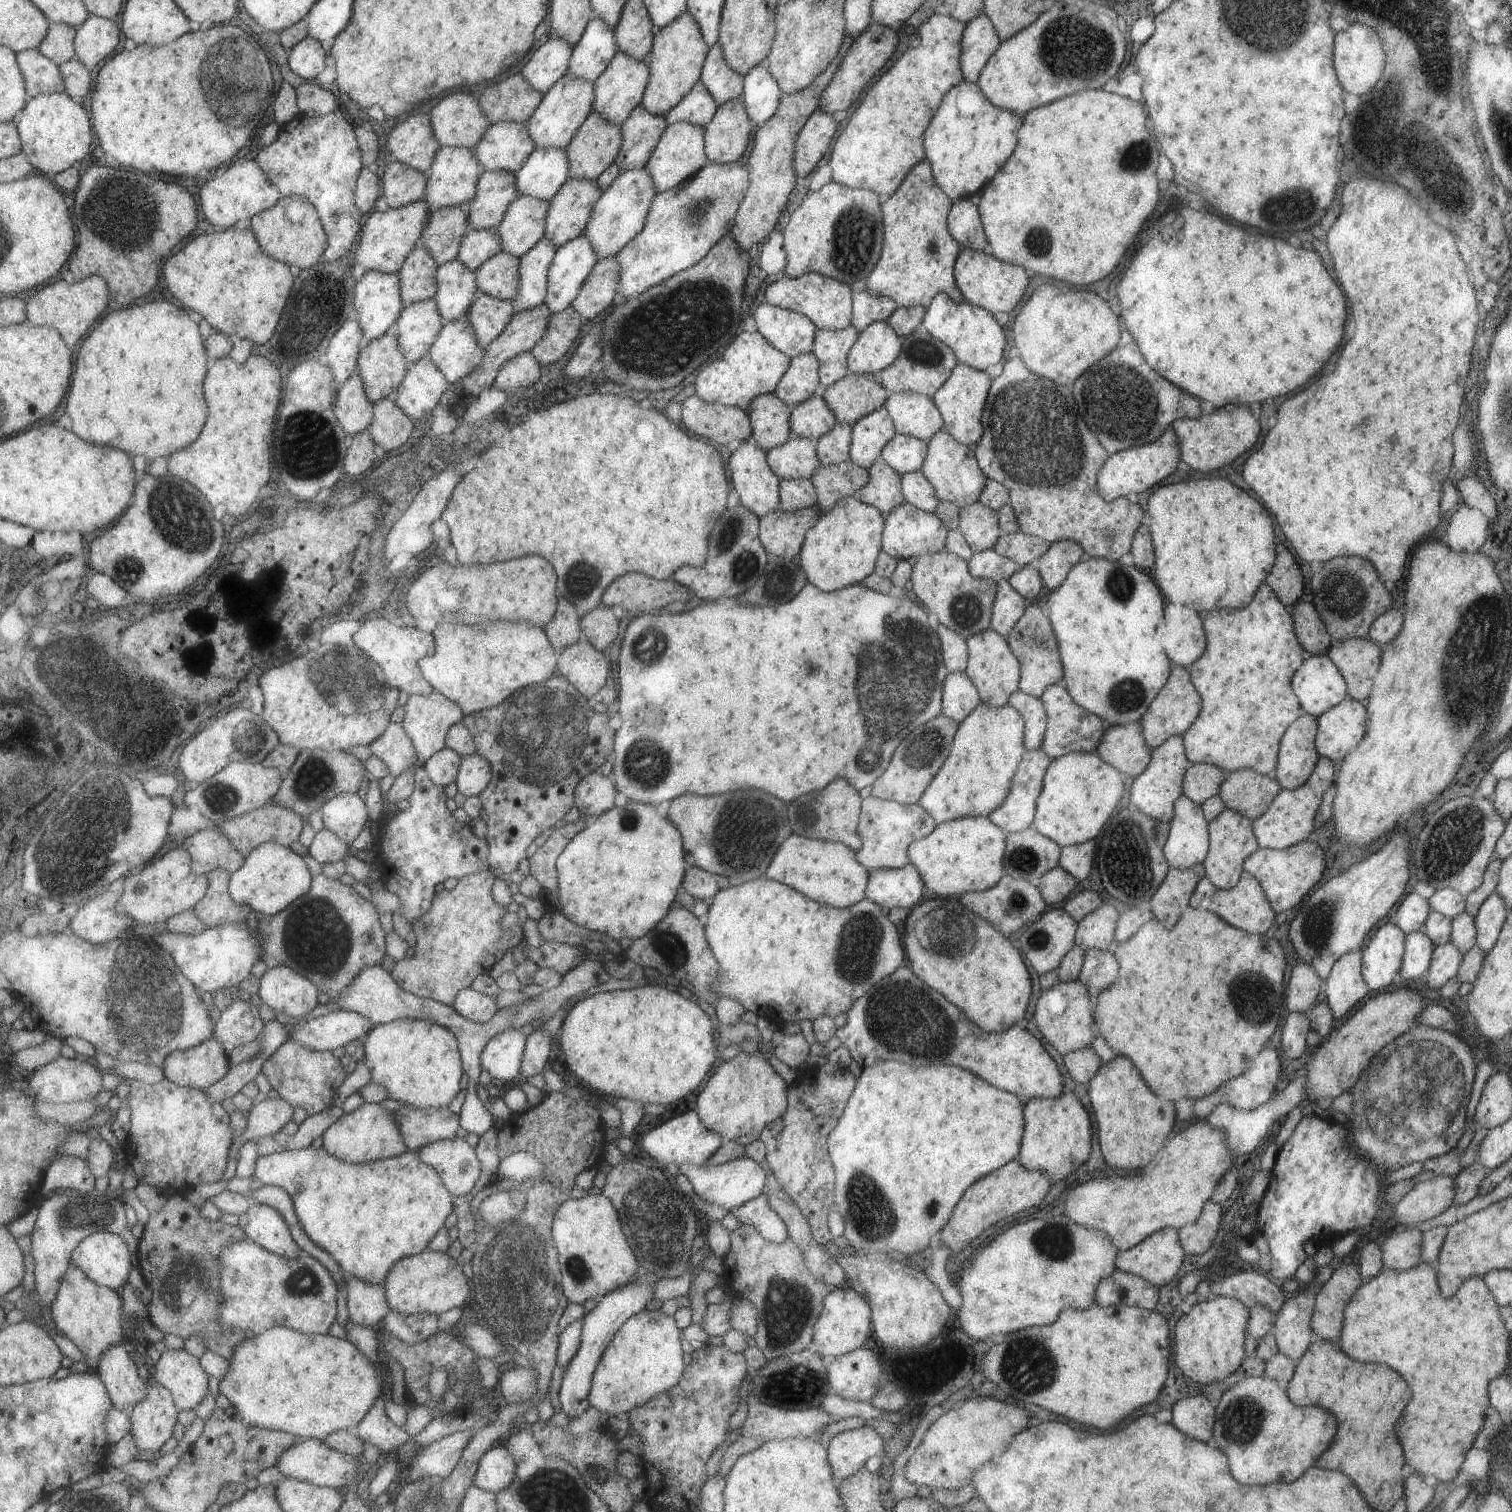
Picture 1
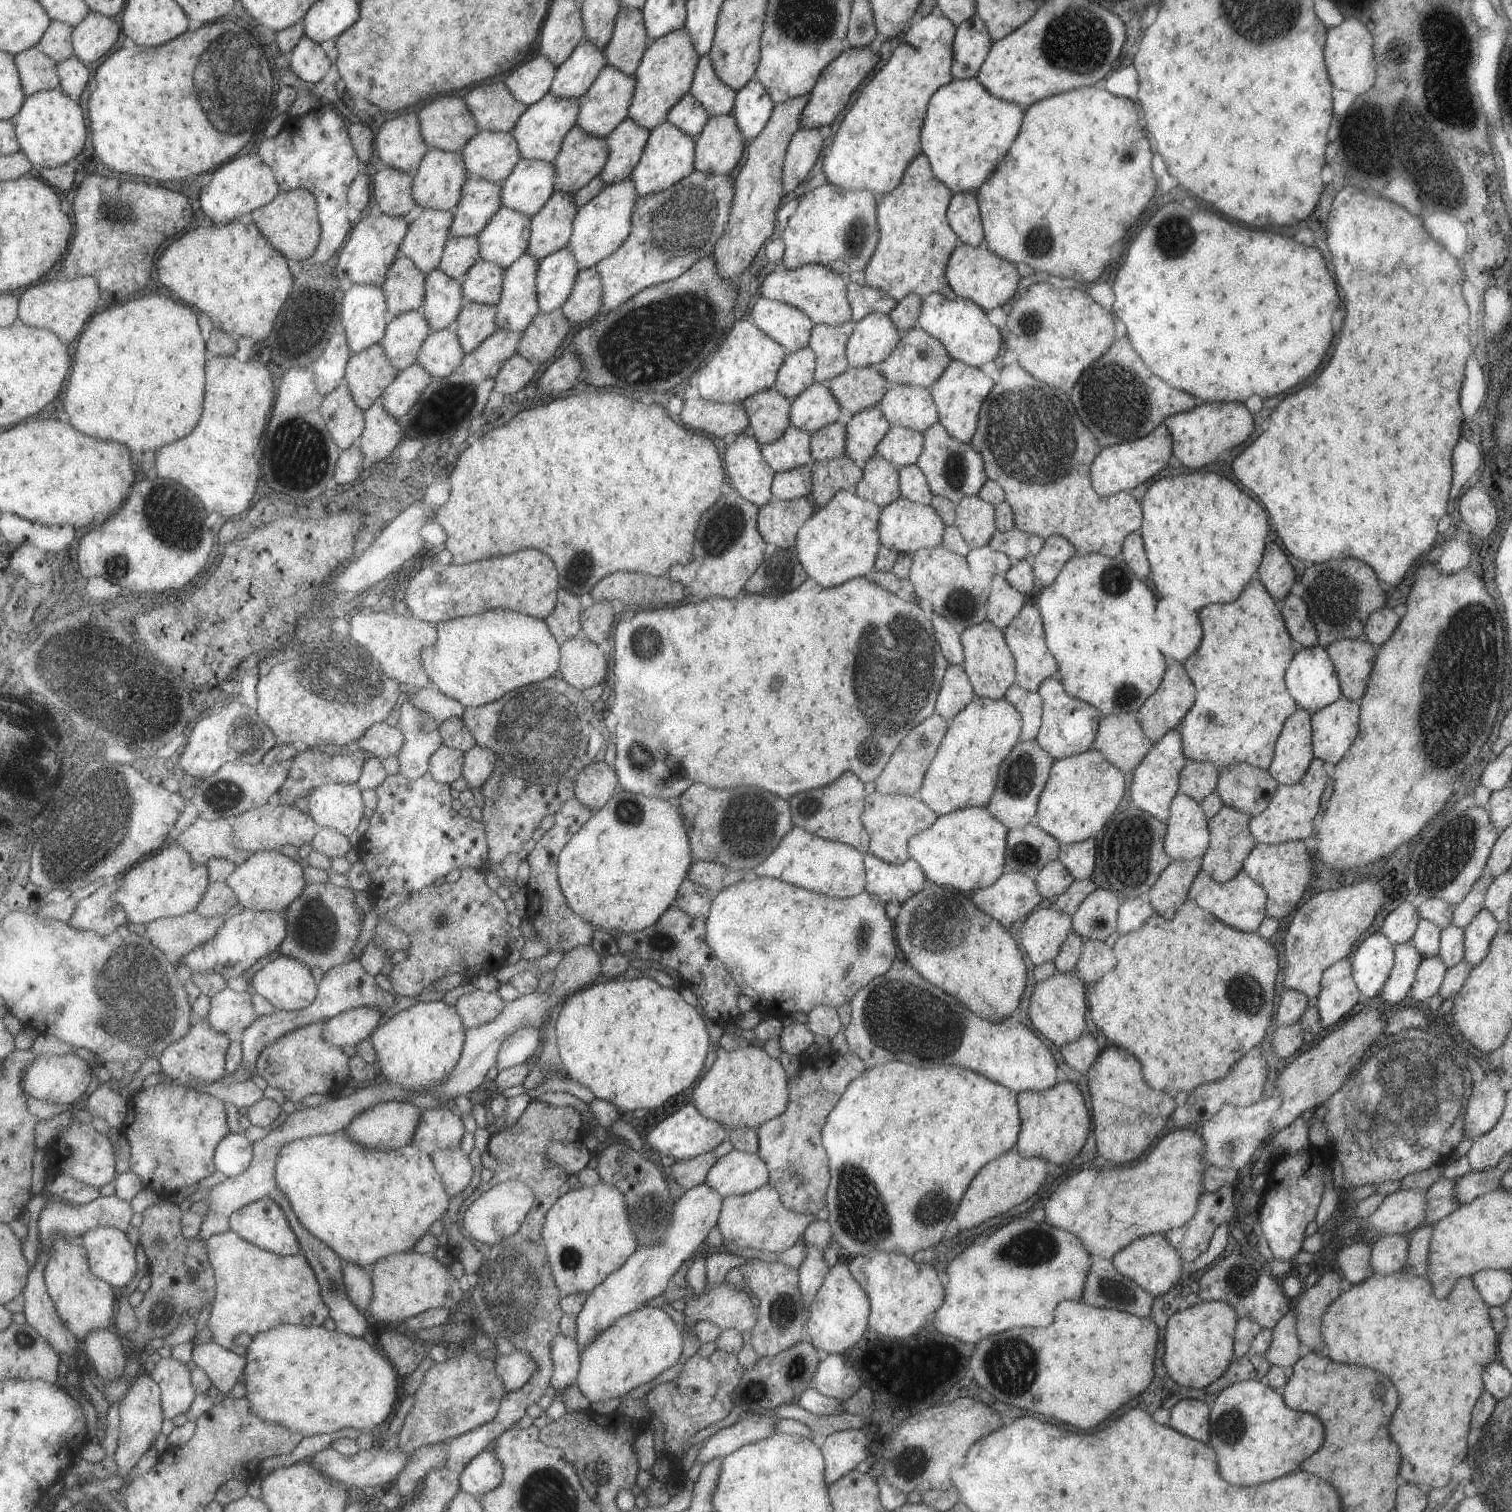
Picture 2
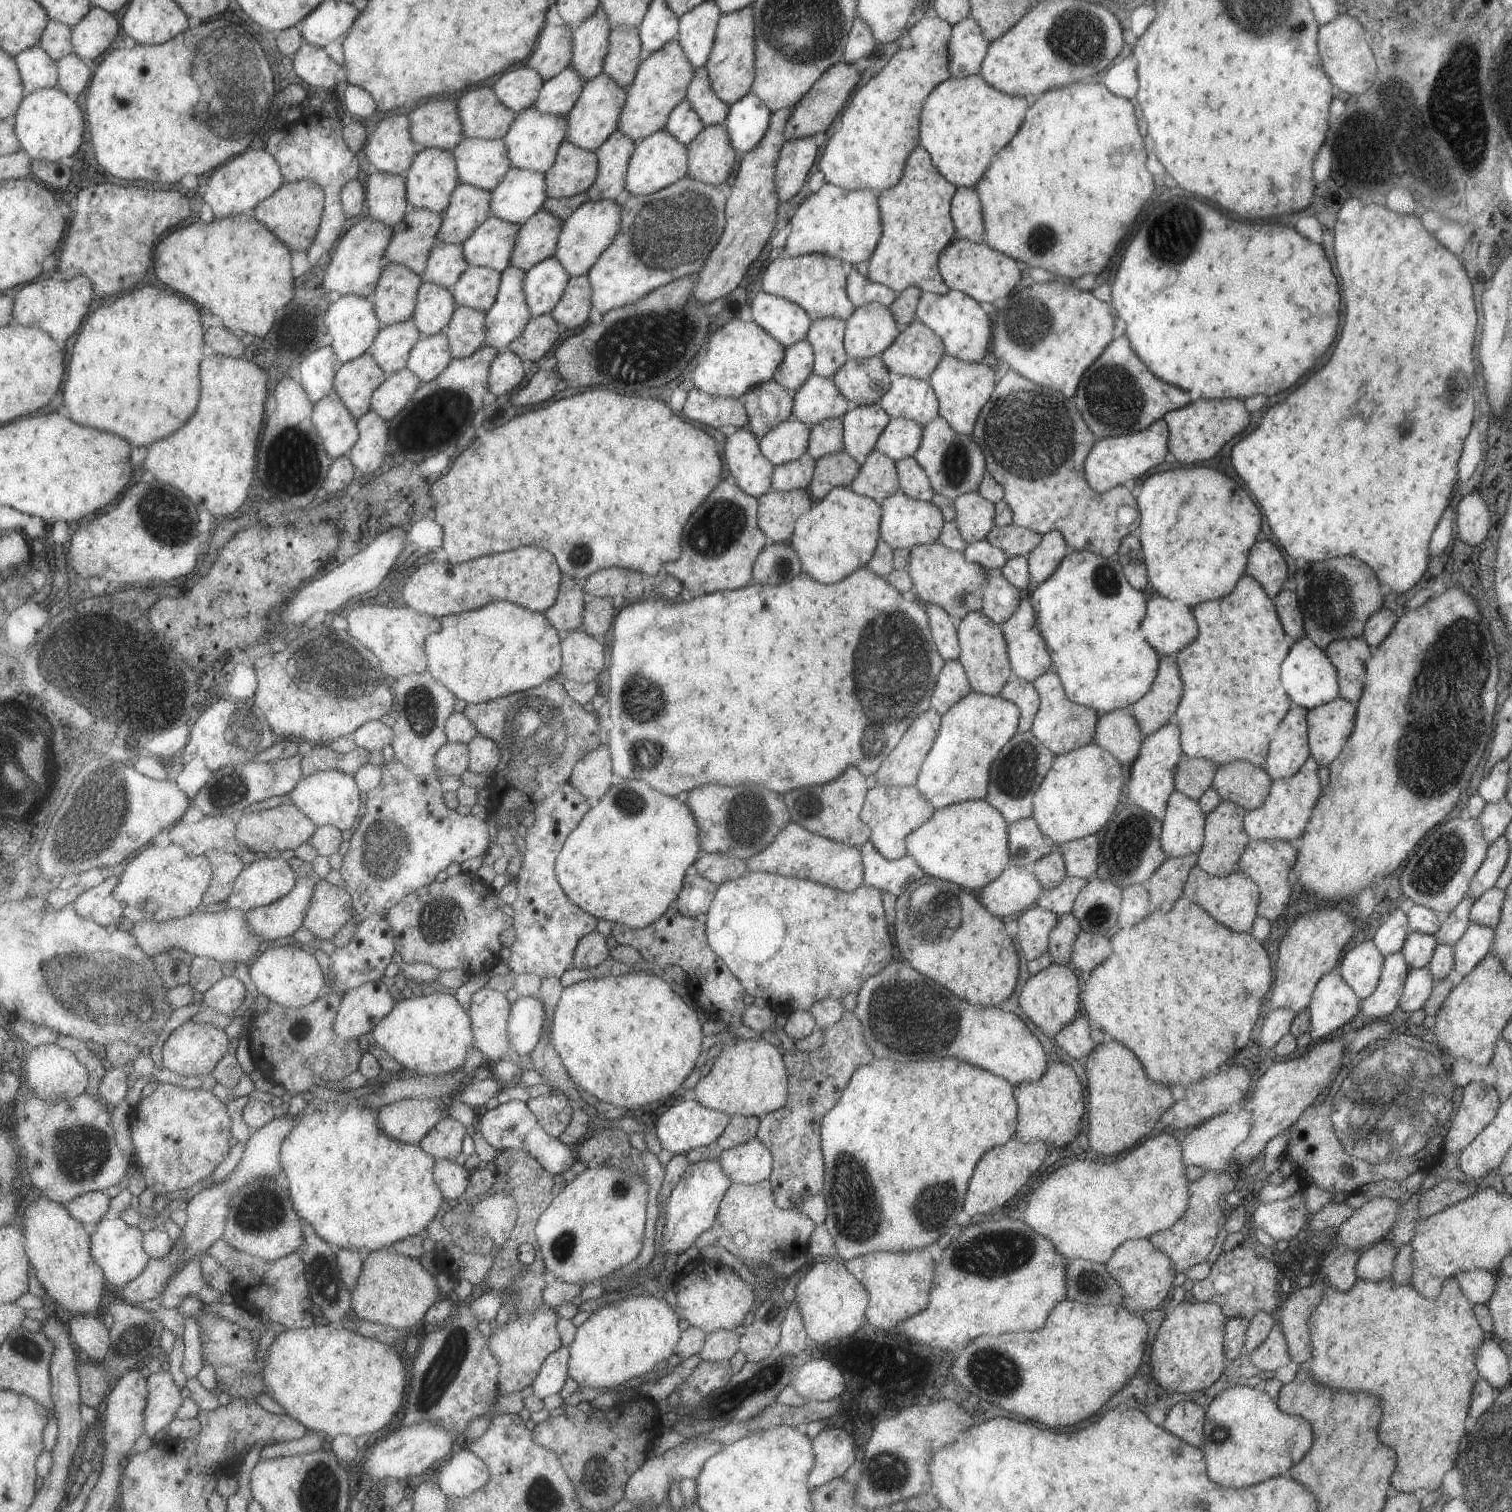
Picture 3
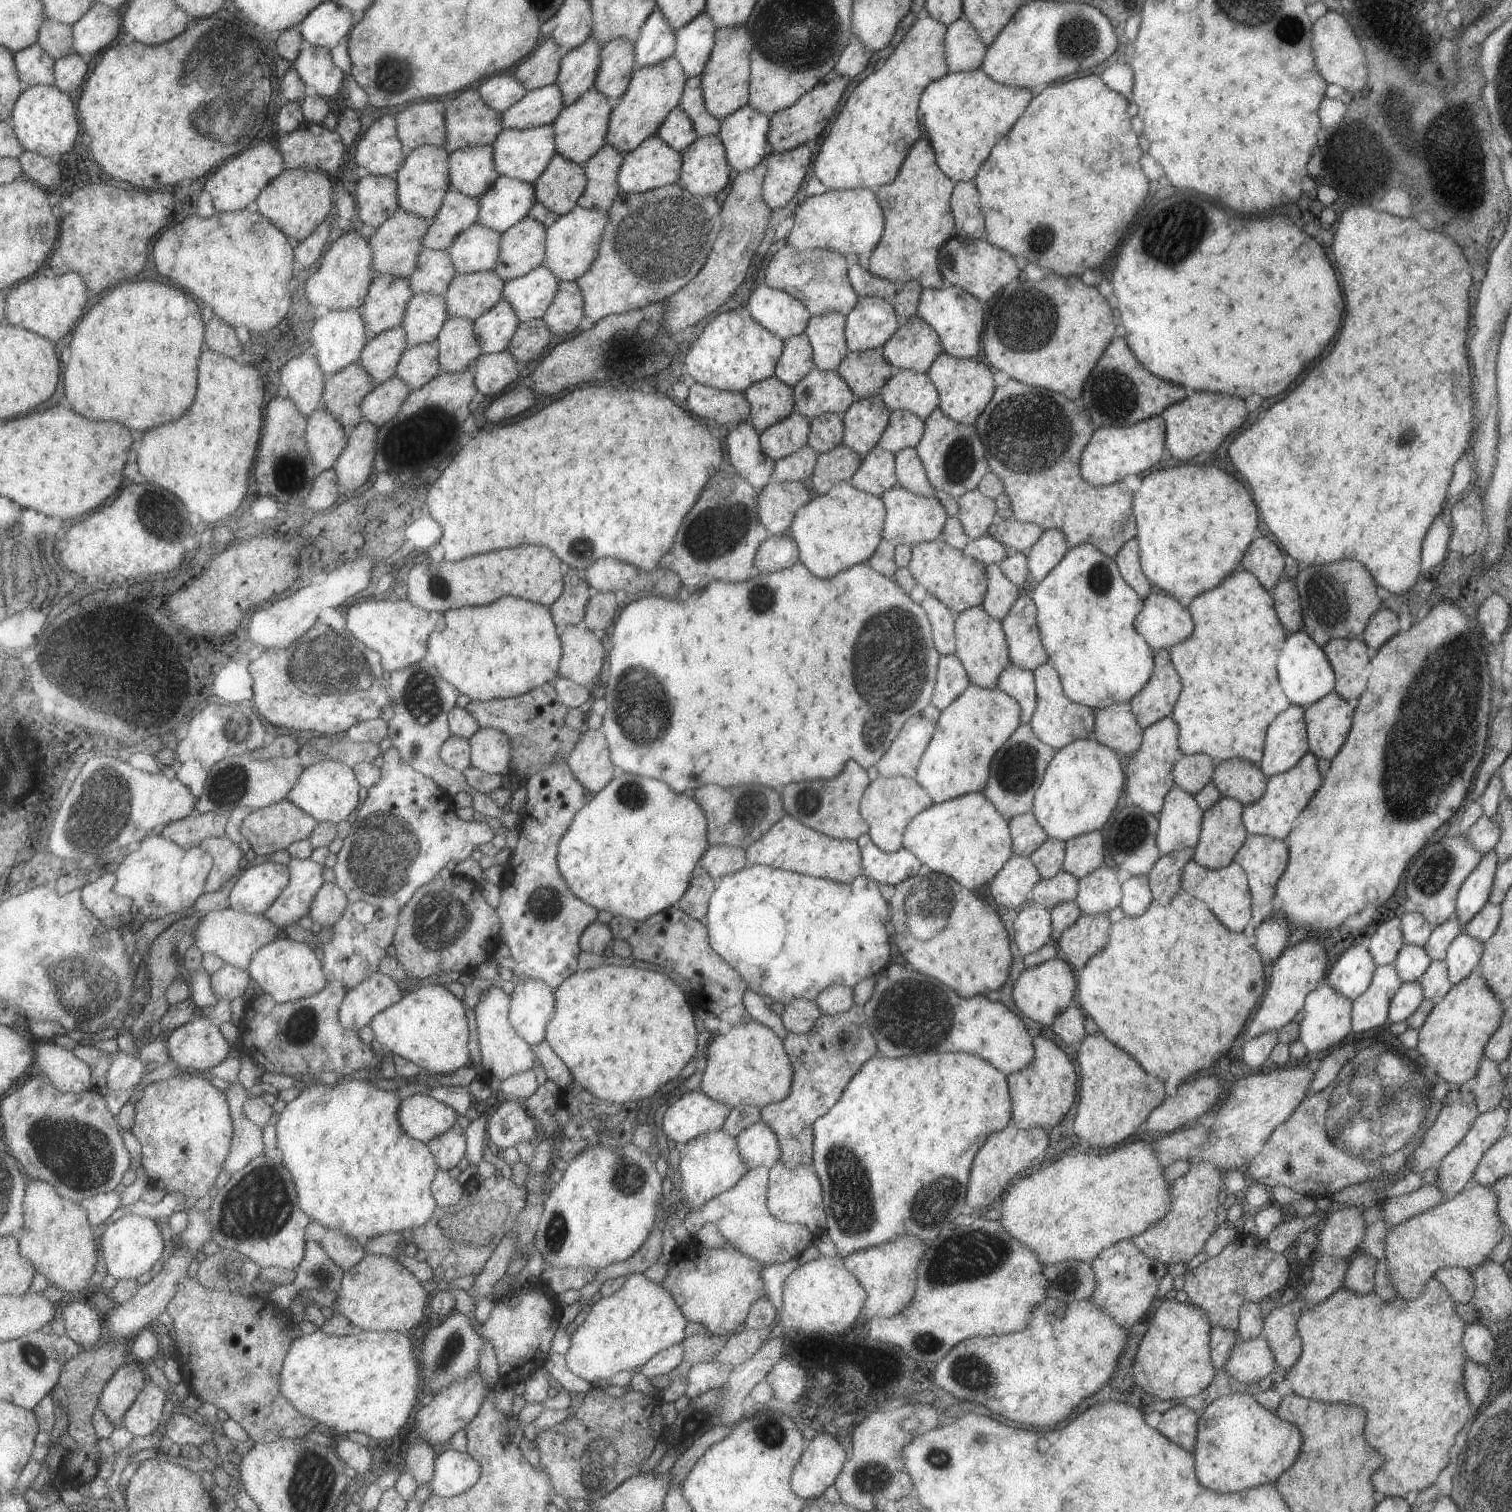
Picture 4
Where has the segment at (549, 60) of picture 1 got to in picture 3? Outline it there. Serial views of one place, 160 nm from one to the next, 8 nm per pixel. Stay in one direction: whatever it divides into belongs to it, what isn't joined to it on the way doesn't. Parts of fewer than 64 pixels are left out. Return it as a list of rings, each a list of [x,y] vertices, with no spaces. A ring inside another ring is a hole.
[[[526,65],[500,74],[491,88],[496,97],[517,114],[532,106],[543,83],[540,74]]]

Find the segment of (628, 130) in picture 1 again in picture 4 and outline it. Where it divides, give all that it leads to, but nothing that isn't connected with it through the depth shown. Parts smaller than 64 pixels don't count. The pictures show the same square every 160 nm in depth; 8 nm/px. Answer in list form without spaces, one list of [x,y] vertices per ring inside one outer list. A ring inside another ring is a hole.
[[[605,143],[591,158],[584,162],[587,184],[576,205],[584,209],[608,210],[620,188],[617,175],[624,153]]]

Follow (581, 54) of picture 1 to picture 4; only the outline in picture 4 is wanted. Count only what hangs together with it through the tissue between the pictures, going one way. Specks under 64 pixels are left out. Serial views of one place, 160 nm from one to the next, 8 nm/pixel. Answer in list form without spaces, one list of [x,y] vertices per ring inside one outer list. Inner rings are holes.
[[[555,83],[533,89],[515,105],[501,113],[505,129],[523,130],[551,125],[564,107],[560,90]]]

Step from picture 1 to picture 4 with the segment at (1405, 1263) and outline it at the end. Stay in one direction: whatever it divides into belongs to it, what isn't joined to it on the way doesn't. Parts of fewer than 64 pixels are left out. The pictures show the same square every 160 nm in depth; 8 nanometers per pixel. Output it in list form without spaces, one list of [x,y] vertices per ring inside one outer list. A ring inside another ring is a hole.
[[[1357,1252],[1348,1260],[1344,1286],[1360,1295],[1371,1292],[1374,1287],[1374,1272],[1378,1260],[1371,1255]]]

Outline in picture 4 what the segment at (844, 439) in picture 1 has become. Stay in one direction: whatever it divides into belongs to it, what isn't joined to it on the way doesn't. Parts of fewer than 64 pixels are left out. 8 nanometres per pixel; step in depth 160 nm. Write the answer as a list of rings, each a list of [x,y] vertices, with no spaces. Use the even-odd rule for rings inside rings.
[[[823,413],[810,419],[808,423],[810,429],[806,444],[815,454],[826,453],[841,444],[843,436],[841,415]]]

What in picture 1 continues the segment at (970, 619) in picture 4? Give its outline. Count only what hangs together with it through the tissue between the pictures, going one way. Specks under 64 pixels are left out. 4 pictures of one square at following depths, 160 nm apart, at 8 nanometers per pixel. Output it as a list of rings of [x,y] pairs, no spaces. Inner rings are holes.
[[[993,629],[981,631],[966,638],[968,661],[964,673],[977,689],[980,702],[990,707],[1007,704],[1009,695],[1018,690],[1020,664],[1013,656],[1007,641]]]

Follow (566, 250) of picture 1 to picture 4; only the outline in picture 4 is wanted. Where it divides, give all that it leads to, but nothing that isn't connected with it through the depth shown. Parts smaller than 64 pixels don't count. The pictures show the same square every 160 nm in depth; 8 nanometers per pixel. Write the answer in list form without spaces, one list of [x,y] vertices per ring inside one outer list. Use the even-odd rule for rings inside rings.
[[[541,264],[523,276],[504,282],[501,299],[505,299],[510,304],[514,313],[517,314],[518,322],[532,321],[542,318],[555,296],[557,287],[558,280],[545,265]]]

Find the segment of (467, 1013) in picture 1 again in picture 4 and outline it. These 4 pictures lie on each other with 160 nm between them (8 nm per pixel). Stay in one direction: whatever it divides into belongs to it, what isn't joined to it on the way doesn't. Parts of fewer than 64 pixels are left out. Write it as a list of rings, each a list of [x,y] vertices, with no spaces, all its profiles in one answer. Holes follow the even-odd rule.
[[[497,986],[487,987],[479,995],[479,1000],[474,1006],[480,1052],[478,1067],[487,1073],[488,1079],[498,1078],[503,1081],[512,1074],[531,1069],[534,1063],[532,1047],[517,1034],[516,1030],[513,1030],[511,1023],[507,1022],[507,1010],[510,1009],[509,997]]]

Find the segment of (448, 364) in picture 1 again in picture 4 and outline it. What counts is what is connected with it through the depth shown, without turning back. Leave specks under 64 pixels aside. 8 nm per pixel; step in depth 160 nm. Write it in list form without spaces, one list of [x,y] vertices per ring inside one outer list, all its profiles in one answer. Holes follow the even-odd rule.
[[[437,343],[409,346],[401,357],[397,376],[402,378],[411,390],[422,389],[443,372],[439,358],[440,348]]]

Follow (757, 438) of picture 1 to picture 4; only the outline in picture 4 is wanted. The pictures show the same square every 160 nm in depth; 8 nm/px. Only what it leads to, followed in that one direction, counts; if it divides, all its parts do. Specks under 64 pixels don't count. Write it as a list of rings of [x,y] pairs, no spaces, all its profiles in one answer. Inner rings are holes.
[[[775,376],[750,384],[743,393],[750,406],[749,422],[759,433],[795,412],[793,387]]]

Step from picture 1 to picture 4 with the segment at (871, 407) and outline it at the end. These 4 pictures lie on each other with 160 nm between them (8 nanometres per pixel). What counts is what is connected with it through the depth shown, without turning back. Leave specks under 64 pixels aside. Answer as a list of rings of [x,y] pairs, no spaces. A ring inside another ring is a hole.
[[[879,349],[847,351],[835,370],[857,399],[879,395],[881,387],[899,372]]]

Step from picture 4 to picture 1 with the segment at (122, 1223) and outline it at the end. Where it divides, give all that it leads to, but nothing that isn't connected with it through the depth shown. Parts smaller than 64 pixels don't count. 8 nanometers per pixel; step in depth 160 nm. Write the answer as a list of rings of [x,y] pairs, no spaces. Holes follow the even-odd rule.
[[[93,1233],[73,1251],[72,1266],[84,1270],[93,1282],[120,1291],[134,1268],[131,1253],[121,1235]]]

